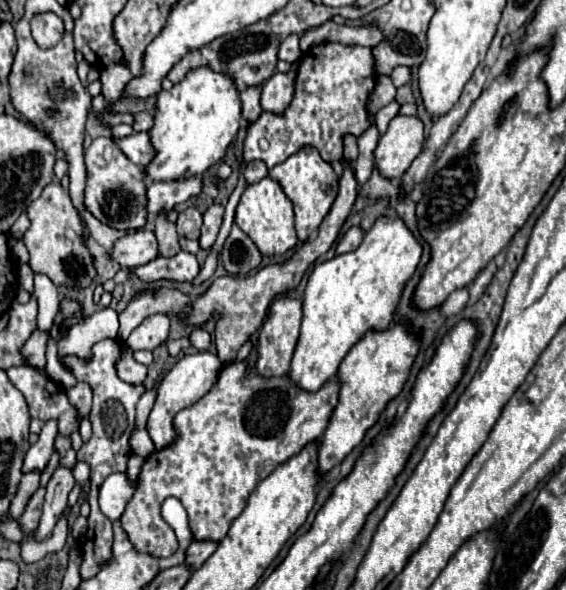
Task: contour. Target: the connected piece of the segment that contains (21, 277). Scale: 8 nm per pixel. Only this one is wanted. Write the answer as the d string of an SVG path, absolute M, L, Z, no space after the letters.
M22 264L18 268L18 284L20 288L28 290L32 294L32 288L34 288L34 272L30 272L30 266L28 264Z

